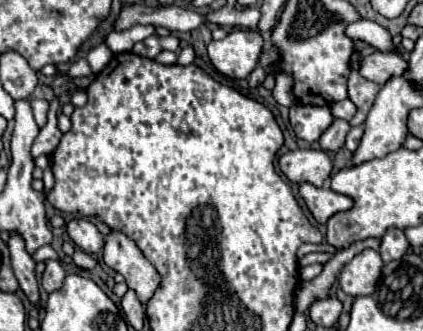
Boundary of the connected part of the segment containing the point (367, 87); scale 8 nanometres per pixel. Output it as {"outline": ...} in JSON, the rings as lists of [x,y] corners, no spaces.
{"outline":[[[356,70],[350,72],[350,78],[348,78],[348,98],[356,106],[356,114],[350,120],[352,126],[358,126],[358,124],[362,124],[366,120],[368,110],[372,108],[378,90],[380,90],[380,86],[376,82],[364,80]]]}

